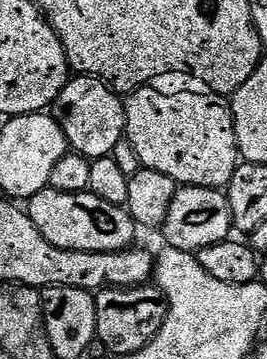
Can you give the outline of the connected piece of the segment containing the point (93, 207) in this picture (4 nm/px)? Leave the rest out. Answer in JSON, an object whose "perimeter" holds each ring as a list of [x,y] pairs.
{"perimeter":[[[48,186],[26,201],[25,211],[37,230],[54,248],[89,250],[90,252],[122,252],[136,243],[137,225],[126,207],[110,204],[86,192],[62,192]]]}

